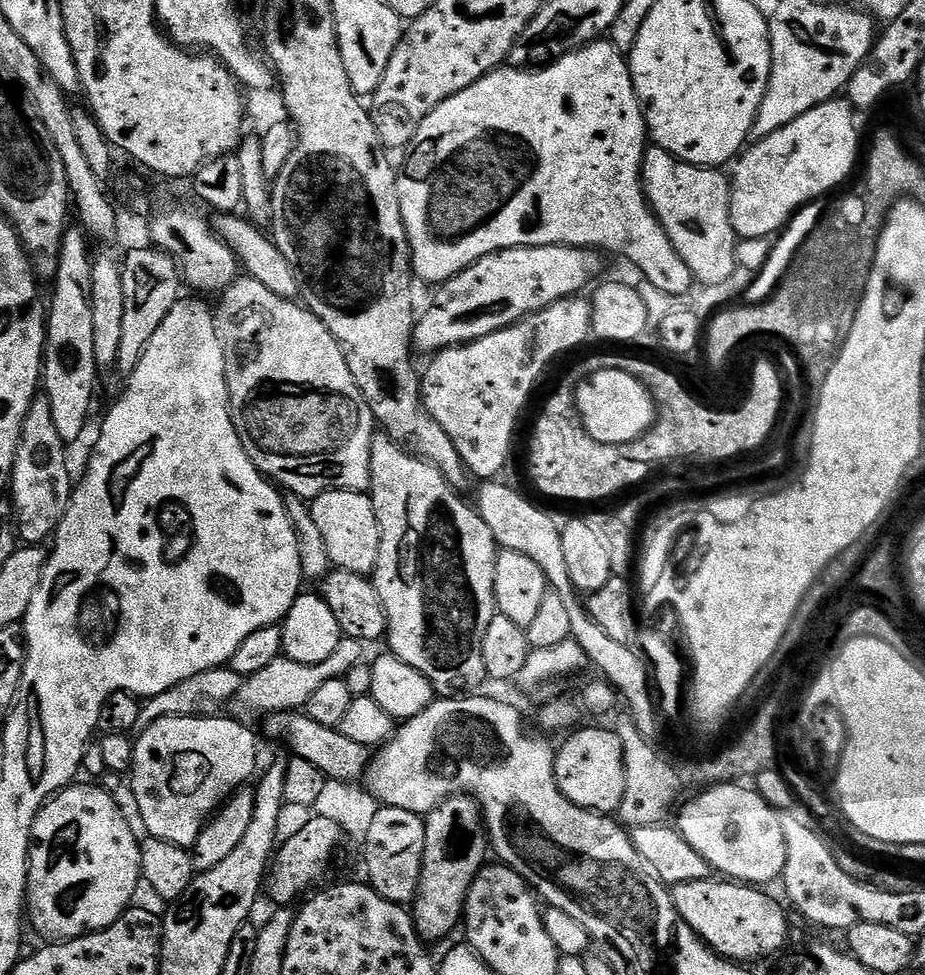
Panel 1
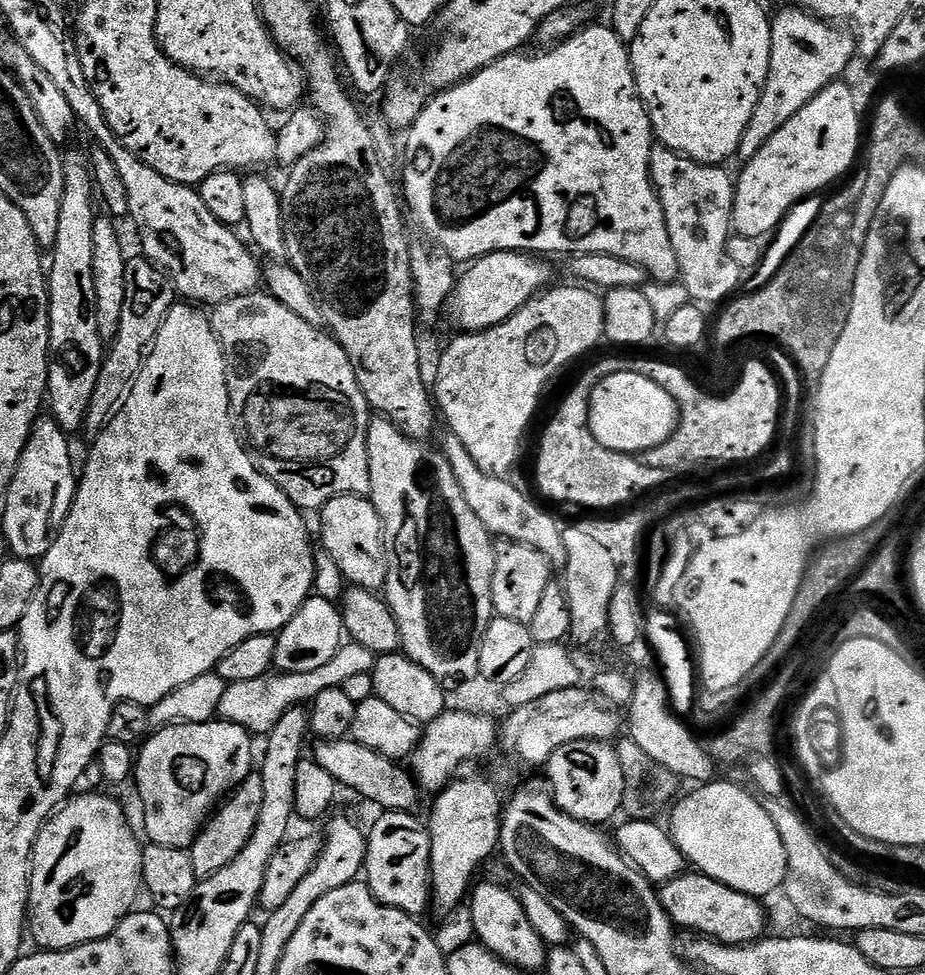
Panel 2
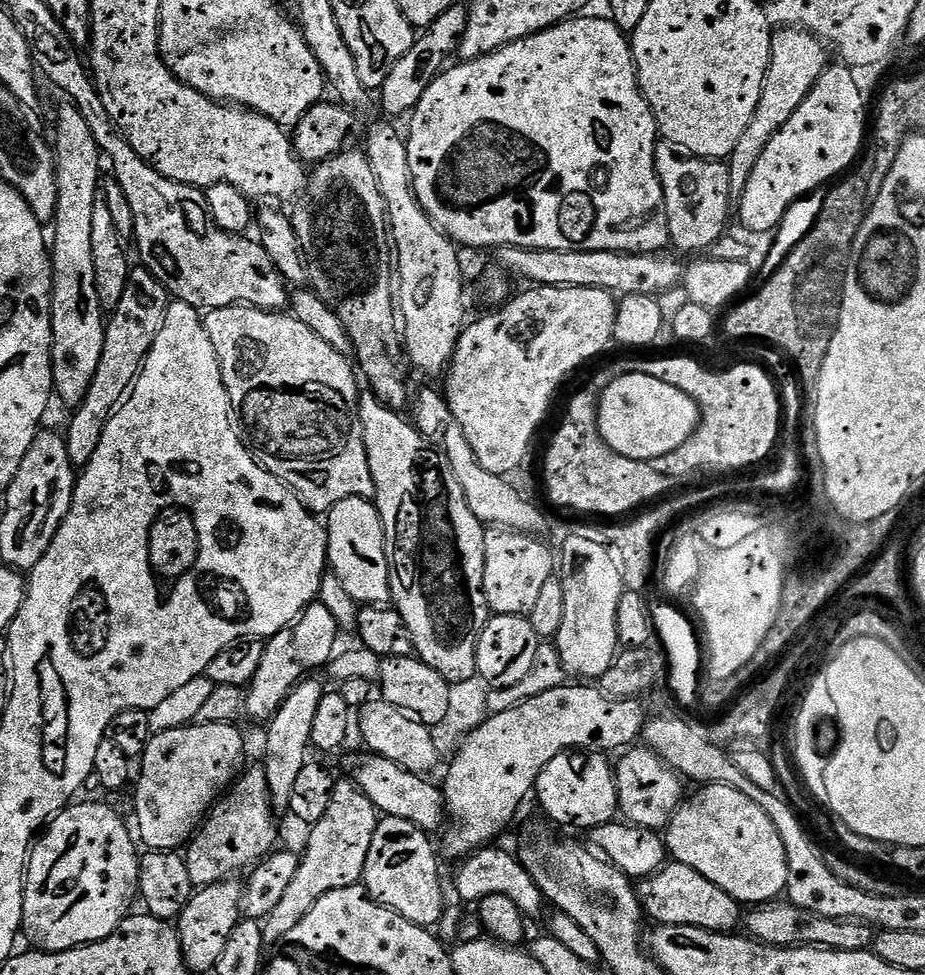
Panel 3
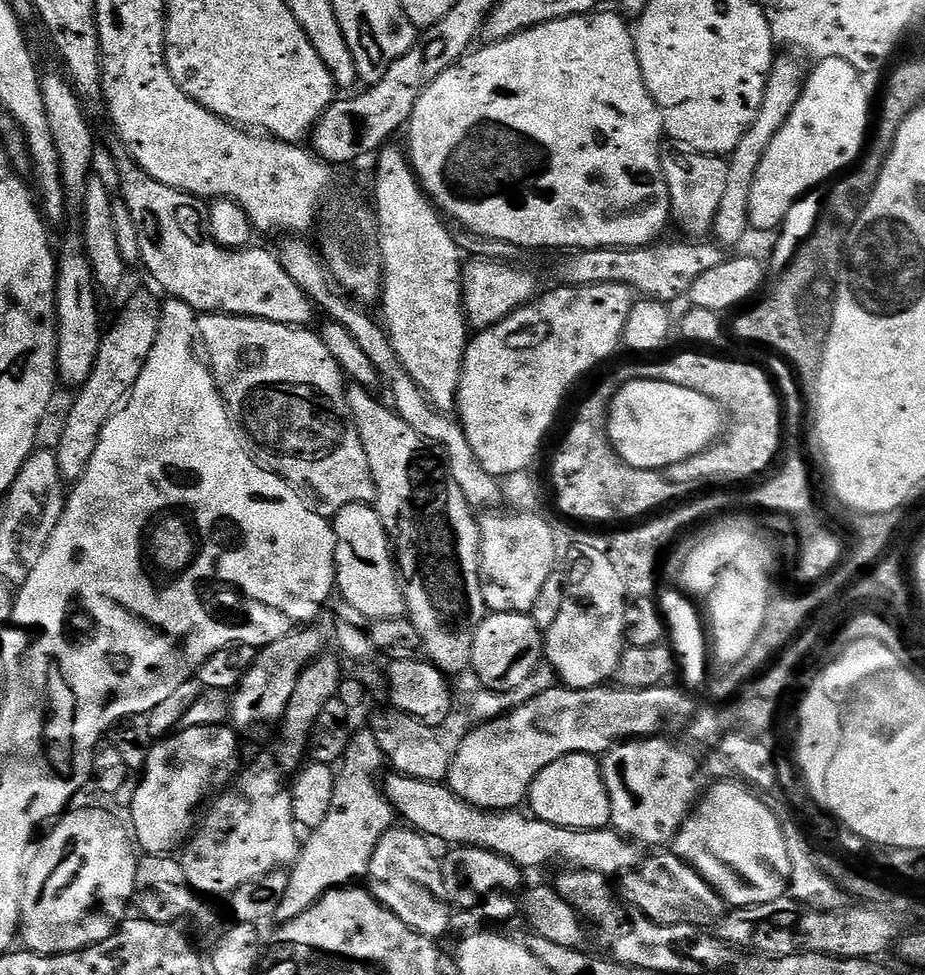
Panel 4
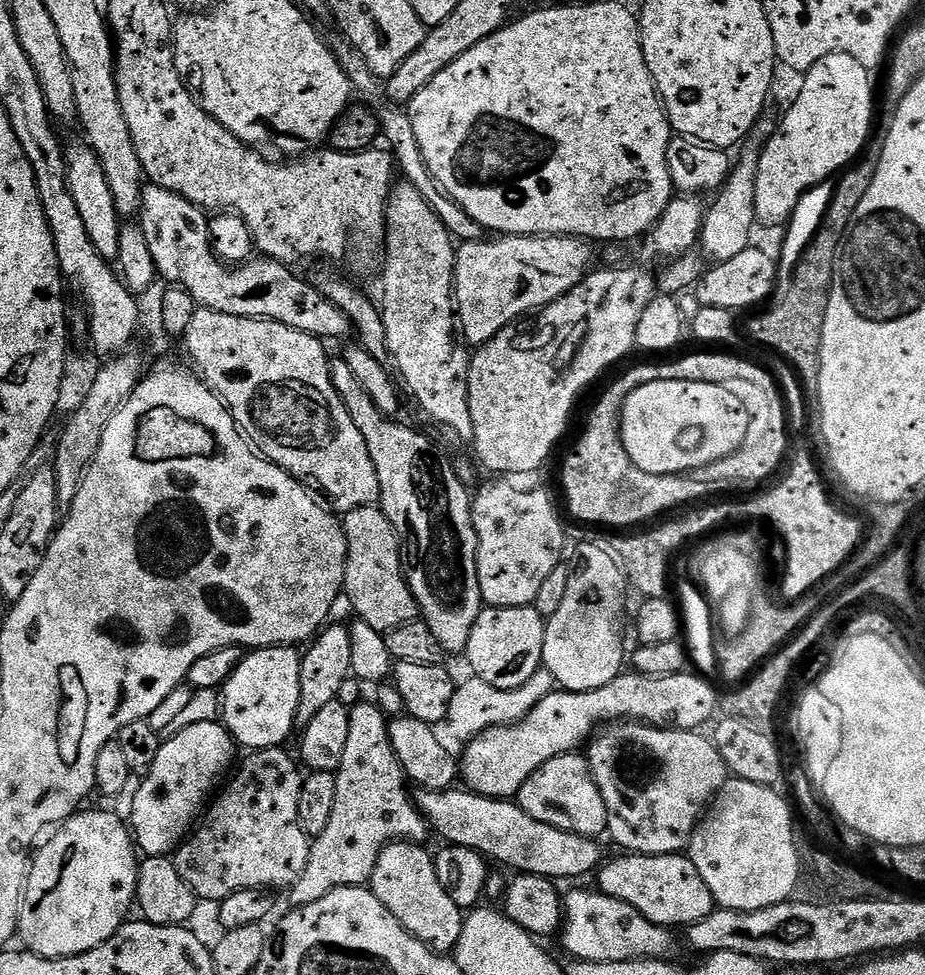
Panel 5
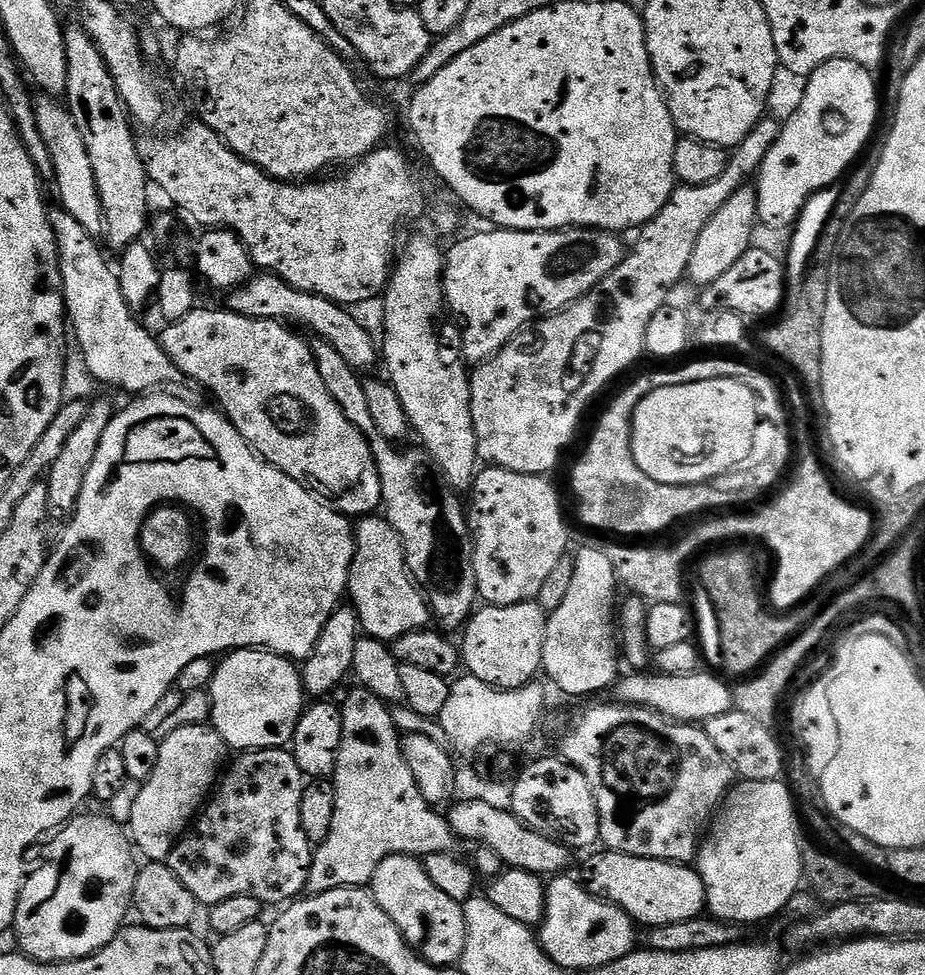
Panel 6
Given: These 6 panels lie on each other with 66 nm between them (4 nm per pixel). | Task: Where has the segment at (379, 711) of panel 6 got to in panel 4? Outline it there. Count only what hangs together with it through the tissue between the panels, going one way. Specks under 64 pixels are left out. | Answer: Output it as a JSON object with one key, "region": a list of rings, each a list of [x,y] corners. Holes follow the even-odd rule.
{"region":[[[370,730],[353,731],[352,741],[348,743],[336,772],[330,810],[322,826],[307,833],[288,872],[286,894],[282,894],[282,902],[275,914],[277,921],[298,918],[298,914],[314,906],[332,889],[343,888],[367,877],[370,858],[374,858],[374,850],[382,834],[390,831],[398,820],[380,781],[385,771],[383,768],[386,768],[386,761],[375,734]]]}

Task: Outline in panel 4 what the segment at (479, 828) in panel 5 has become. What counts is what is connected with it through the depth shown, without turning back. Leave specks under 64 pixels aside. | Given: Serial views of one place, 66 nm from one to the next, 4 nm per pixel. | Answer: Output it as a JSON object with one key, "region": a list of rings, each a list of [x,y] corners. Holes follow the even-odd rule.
{"region":[[[393,771],[391,775],[383,777],[382,787],[399,819],[421,836],[433,841],[441,840],[444,846],[485,848],[514,862],[521,870],[540,868],[543,864],[564,864],[560,866],[567,866],[572,870],[581,868],[587,872],[601,872],[609,878],[619,877],[639,866],[641,862],[641,845],[634,840],[627,840],[611,826],[578,830],[554,826],[528,814],[523,816],[523,811],[520,810],[487,812],[484,808],[458,798],[458,794],[449,790],[447,783],[426,782],[403,776],[398,771]]]}

